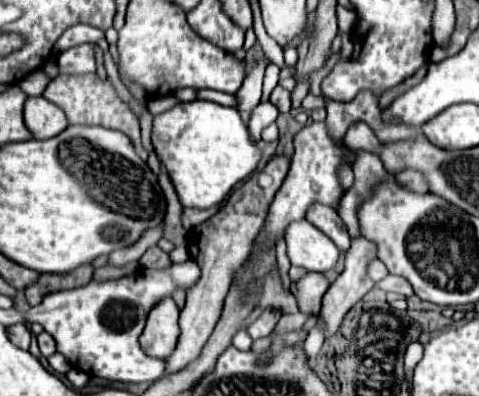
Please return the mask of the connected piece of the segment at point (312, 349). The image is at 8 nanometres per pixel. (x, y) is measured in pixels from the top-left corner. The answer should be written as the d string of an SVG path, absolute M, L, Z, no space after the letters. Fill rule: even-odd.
M318 317L316 325L312 327L312 331L308 333L308 339L306 339L306 343L304 343L304 351L308 353L308 357L310 357L310 359L314 359L314 357L318 355L318 351L320 351L322 343L324 343L324 333L322 333L322 325L324 325L324 323L320 323L320 317Z

